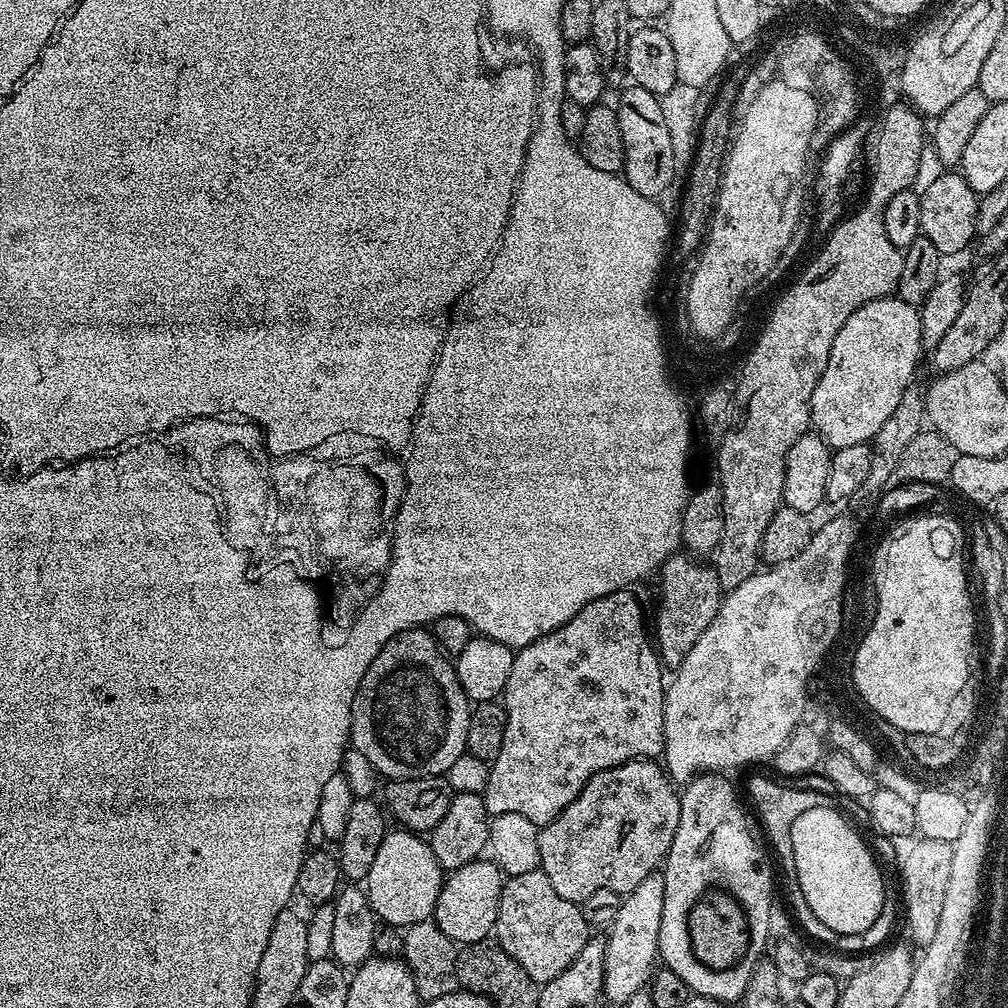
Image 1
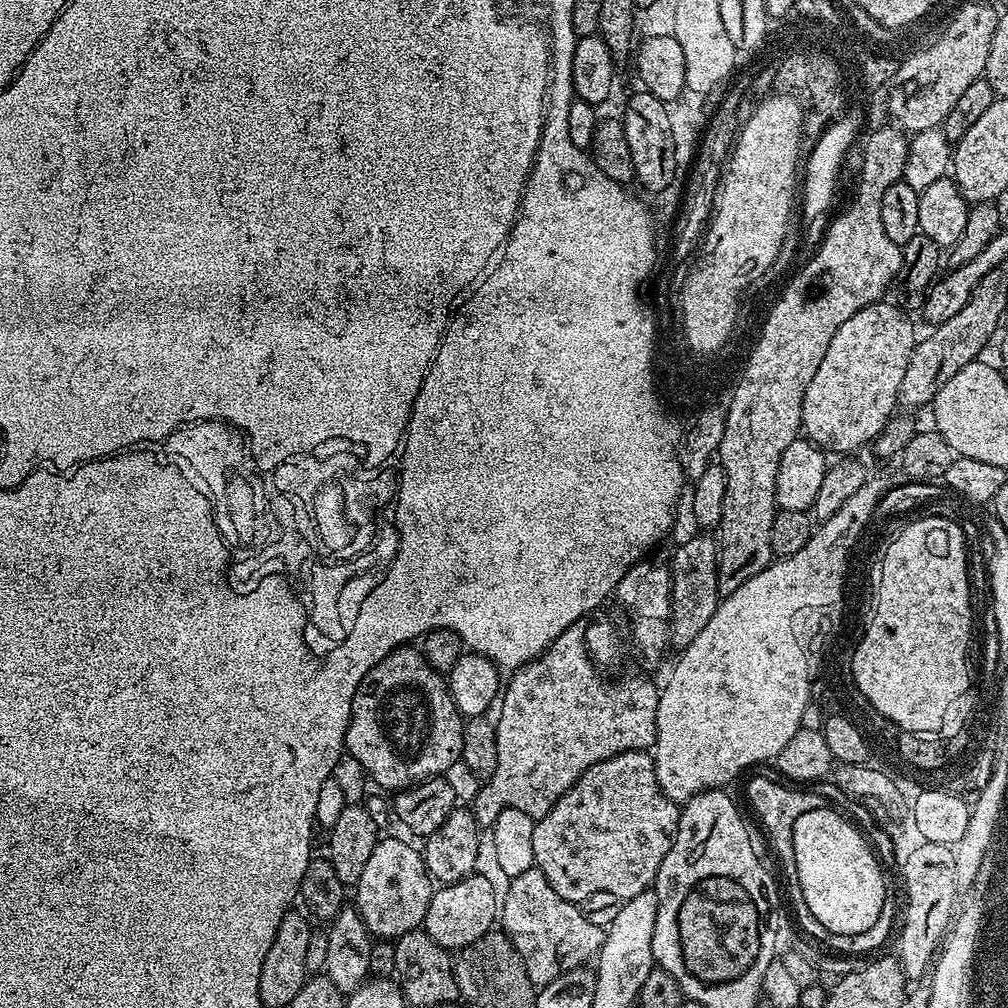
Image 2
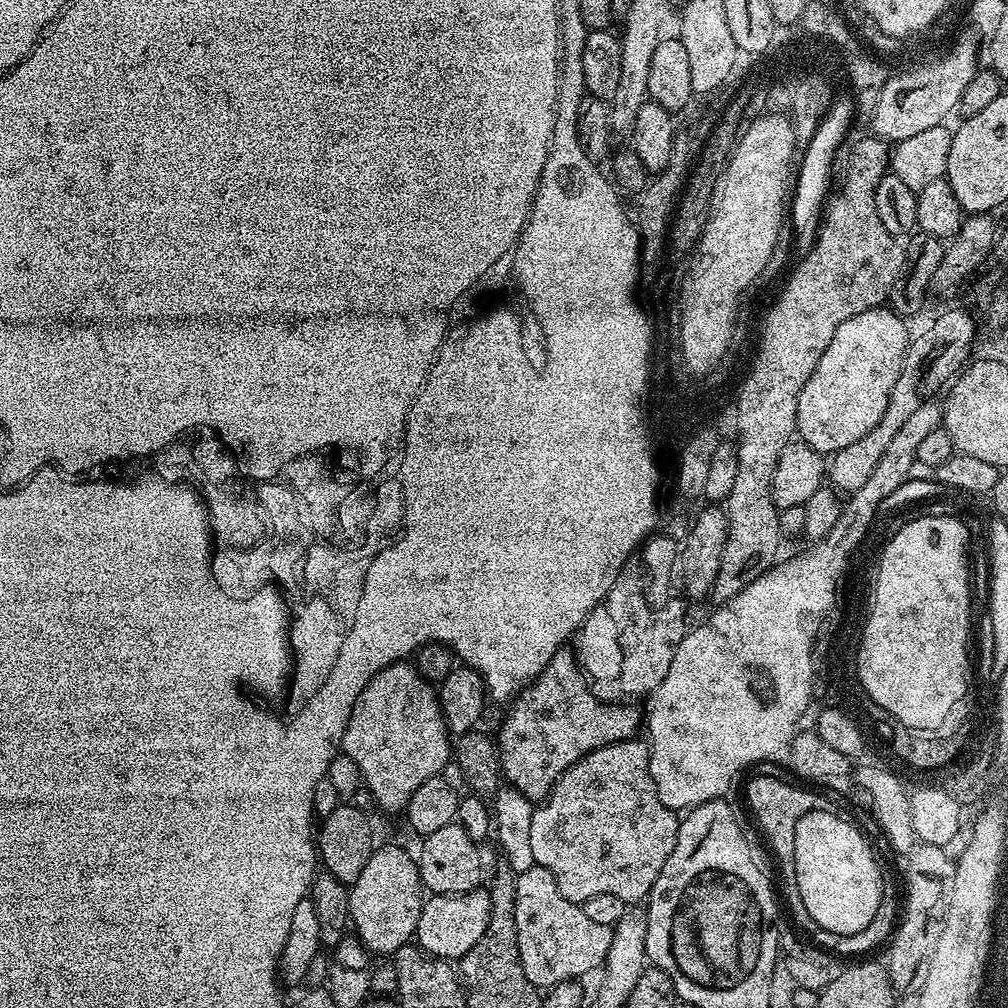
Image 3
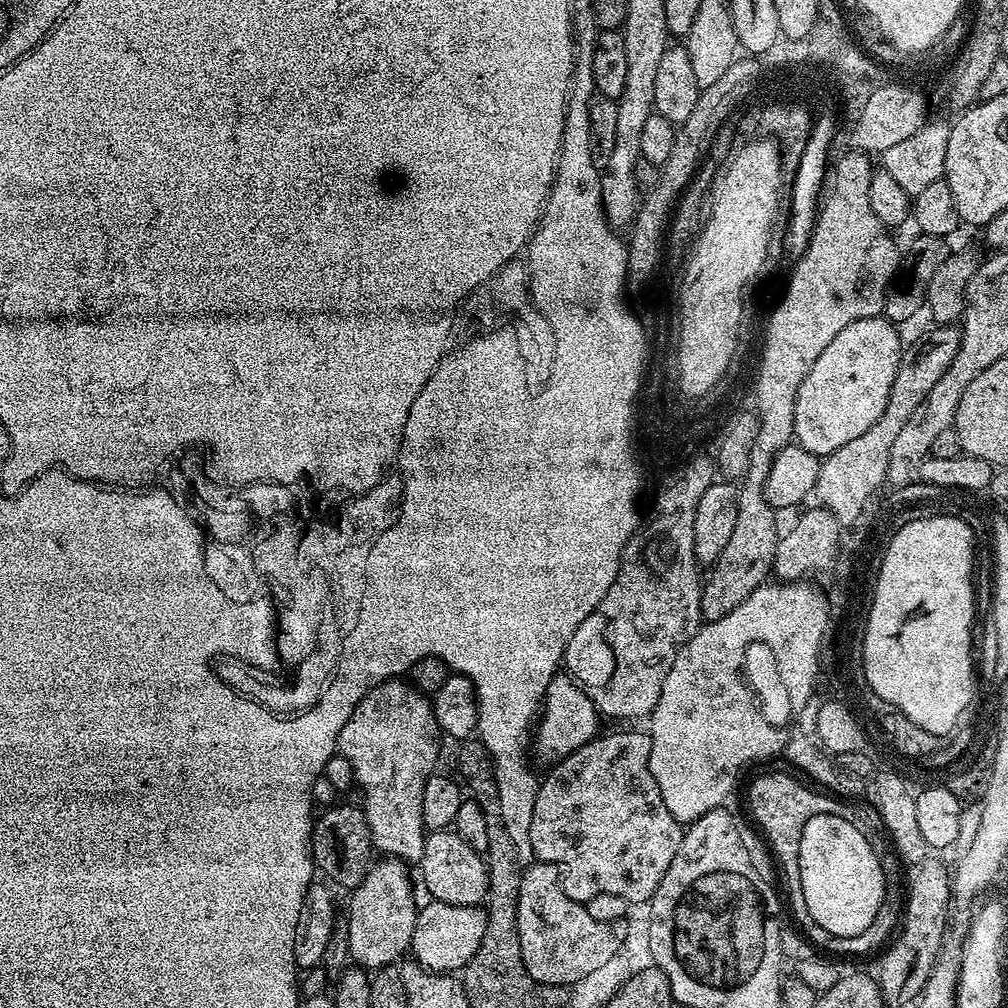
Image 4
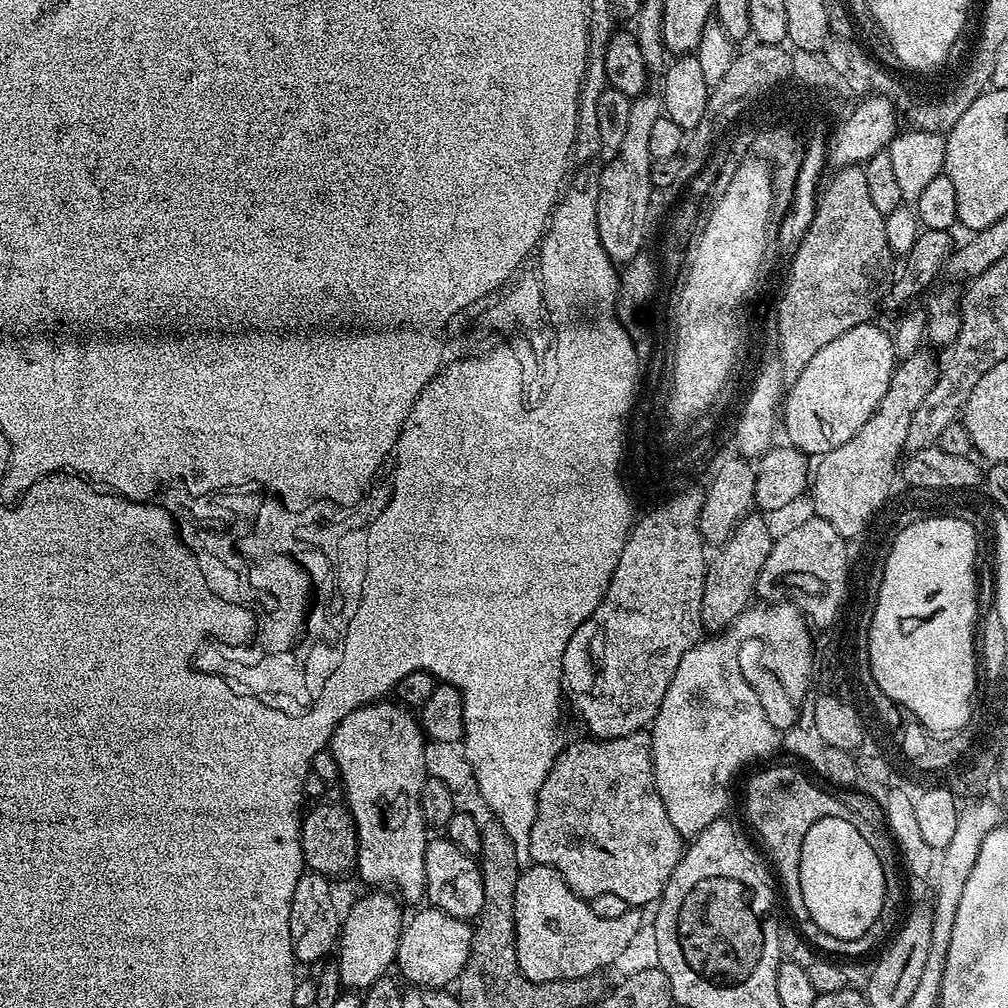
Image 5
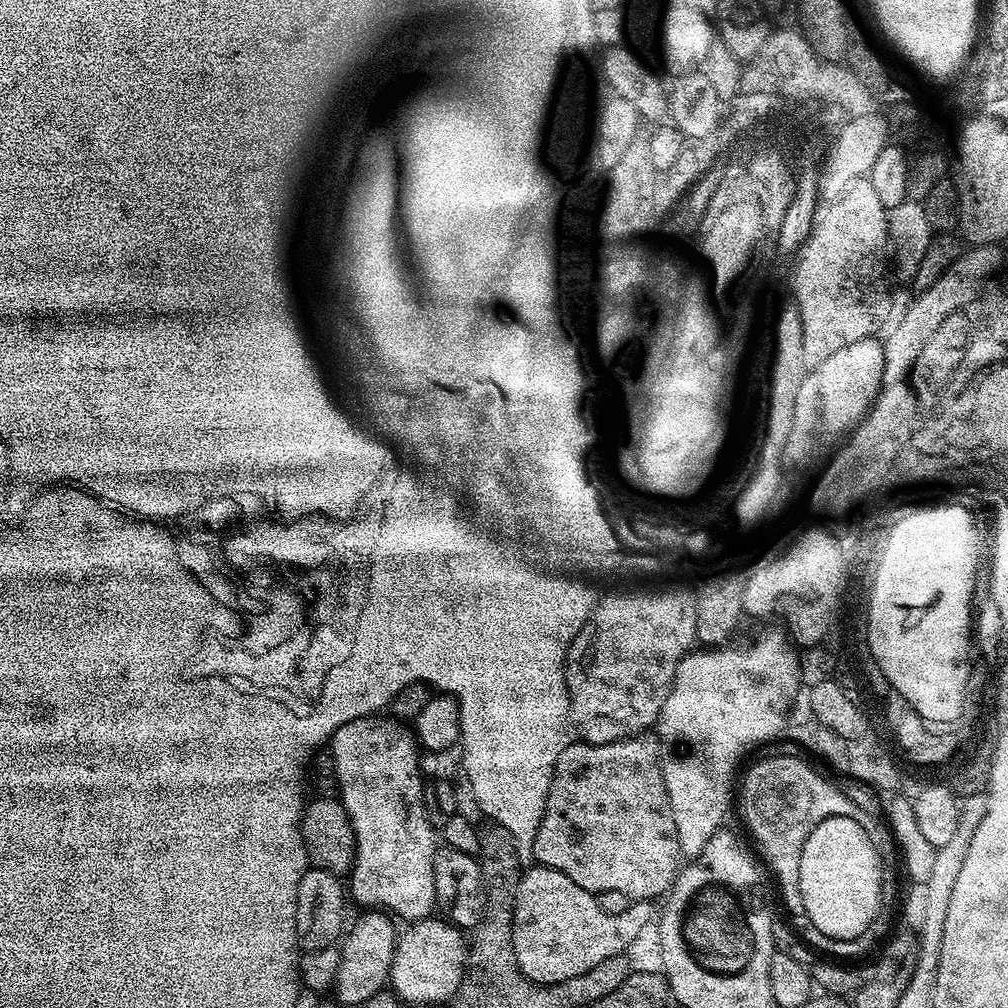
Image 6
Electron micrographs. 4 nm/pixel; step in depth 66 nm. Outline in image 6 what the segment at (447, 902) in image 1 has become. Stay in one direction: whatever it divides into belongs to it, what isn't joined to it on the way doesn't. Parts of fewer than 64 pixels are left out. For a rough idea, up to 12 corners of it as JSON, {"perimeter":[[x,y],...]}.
{"perimeter":[[447,919],[399,933],[391,991],[405,1005],[451,1001],[466,940]]}

